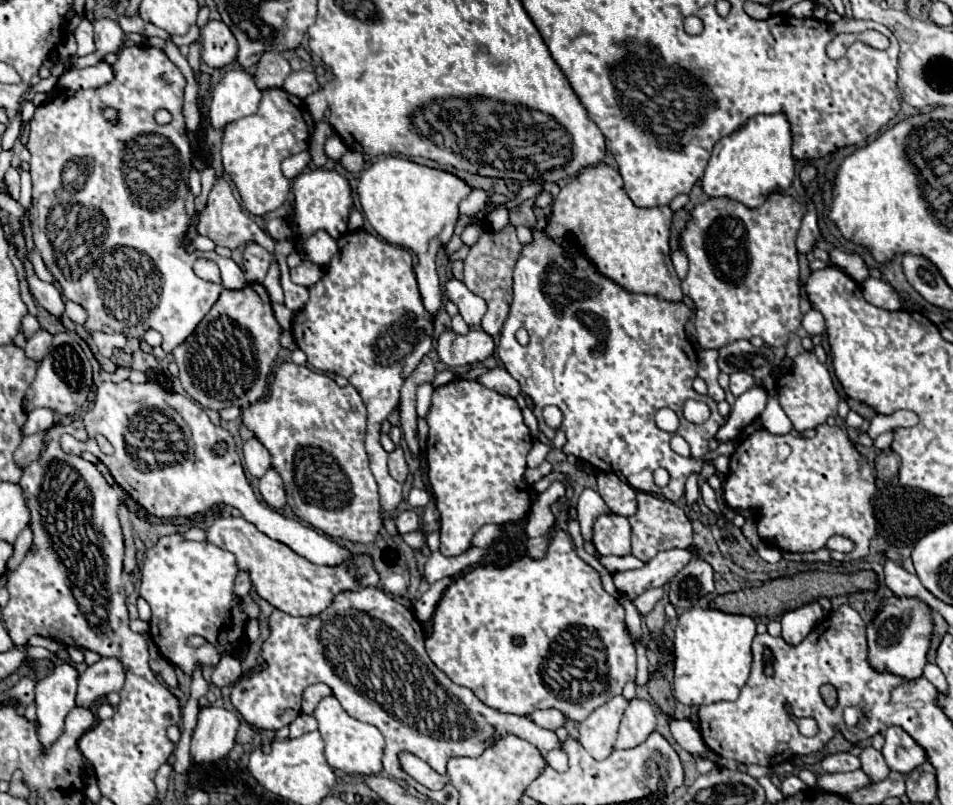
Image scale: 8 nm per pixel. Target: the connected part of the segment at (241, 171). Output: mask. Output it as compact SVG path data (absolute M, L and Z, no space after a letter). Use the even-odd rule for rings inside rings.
M266 89L262 93L260 109L254 115L242 117L224 127L222 135L222 163L228 177L236 183L244 207L252 215L264 215L278 209L288 193L290 181L282 175L280 163L308 149L314 131L314 121L302 99L292 99L284 89ZM290 101L296 101L290 103Z

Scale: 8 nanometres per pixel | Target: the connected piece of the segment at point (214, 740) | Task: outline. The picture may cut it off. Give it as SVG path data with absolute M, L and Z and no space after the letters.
M202 707L198 713L198 725L192 735L192 765L224 759L234 747L238 725L240 721L234 711L222 707Z

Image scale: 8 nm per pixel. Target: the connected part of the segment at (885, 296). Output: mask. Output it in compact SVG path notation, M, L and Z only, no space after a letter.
M870 277L866 283L862 283L862 293L864 293L866 301L876 307L882 307L888 311L906 309L904 299L898 295L898 291L894 287L890 287L888 283L884 283L882 279Z

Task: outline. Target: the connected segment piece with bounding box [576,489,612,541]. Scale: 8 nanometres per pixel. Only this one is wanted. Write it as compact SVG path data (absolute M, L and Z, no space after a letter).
M584 489L584 493L580 495L578 499L578 505L576 505L576 511L578 511L578 521L580 521L580 527L582 527L582 537L586 541L592 541L590 539L590 531L594 527L594 519L598 519L598 515L610 515L612 511L606 507L604 499L592 491L592 489Z

